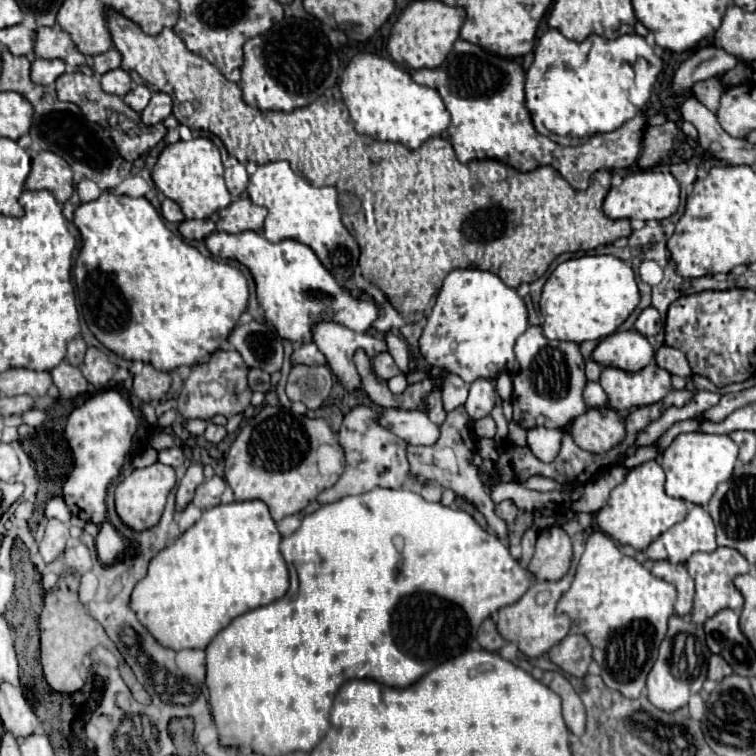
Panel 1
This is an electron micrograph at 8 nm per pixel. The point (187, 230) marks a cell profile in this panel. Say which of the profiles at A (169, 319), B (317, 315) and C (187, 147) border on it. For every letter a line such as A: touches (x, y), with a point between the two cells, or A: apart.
A: touches (185, 239)
B: touches (210, 234)
C: touches (200, 218)

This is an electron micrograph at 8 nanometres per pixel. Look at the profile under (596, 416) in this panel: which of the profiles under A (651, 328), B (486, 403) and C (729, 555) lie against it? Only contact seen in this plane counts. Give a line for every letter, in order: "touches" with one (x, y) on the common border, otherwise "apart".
A: apart
B: apart
C: apart

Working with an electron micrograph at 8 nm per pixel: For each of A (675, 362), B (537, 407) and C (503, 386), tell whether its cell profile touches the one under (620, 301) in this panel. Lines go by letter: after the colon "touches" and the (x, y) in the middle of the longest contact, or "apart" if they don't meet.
A: apart
B: touches (556, 339)
C: apart

